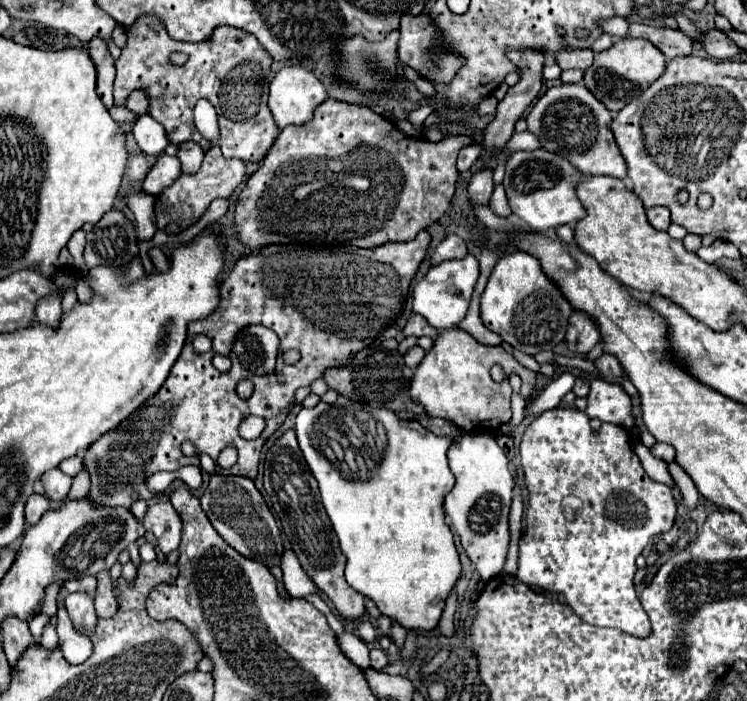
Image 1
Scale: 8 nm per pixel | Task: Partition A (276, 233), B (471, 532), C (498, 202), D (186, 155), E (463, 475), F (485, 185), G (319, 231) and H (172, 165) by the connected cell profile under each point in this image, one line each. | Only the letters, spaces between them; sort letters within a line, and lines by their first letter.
A G
B E
C
D
F
H

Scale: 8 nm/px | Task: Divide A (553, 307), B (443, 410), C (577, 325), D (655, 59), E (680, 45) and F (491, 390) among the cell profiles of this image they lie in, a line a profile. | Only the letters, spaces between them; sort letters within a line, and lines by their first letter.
A
B F
C
D
E

